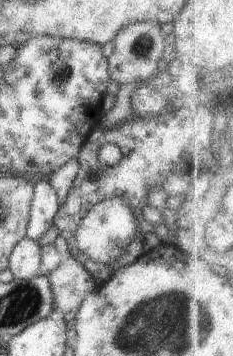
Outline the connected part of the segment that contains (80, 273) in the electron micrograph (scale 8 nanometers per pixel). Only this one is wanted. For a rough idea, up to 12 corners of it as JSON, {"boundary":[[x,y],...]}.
{"boundary":[[70,255],[47,275],[57,317],[79,309],[98,286]]}

